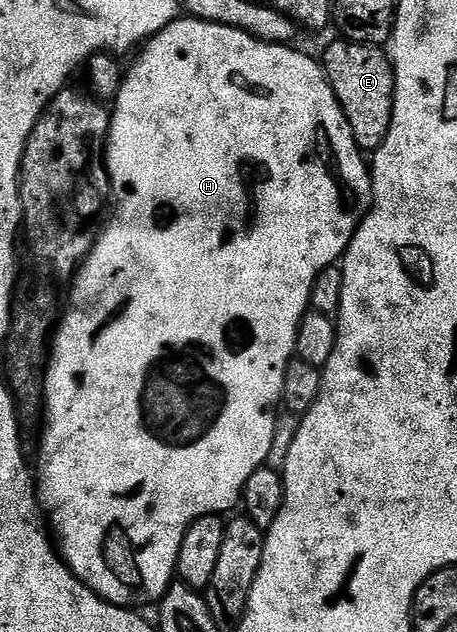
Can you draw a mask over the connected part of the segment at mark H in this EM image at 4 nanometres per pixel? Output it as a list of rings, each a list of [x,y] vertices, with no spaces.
[[[182,16],[182,17],[179,17],[179,19],[178,19],[178,21],[177,21],[177,22],[173,22],[173,24],[171,24],[171,25],[170,25],[170,26],[169,26],[169,27],[168,27],[168,28],[164,28],[164,29],[163,29],[163,30],[161,30],[161,31],[160,31],[160,32],[159,32],[159,34],[156,34],[156,35],[154,35],[154,37],[153,37],[153,38],[151,38],[151,39],[149,39],[149,41],[147,41],[147,42],[146,42],[146,43],[145,43],[145,45],[143,45],[143,46],[142,46],[142,47],[141,47],[141,50],[140,50],[140,53],[142,53],[142,55],[140,55],[140,56],[139,56],[139,58],[138,58],[138,59],[136,59],[136,60],[135,60],[135,62],[134,62],[134,67],[132,67],[132,68],[131,68],[131,70],[130,70],[130,67],[129,67],[129,69],[127,69],[127,70],[126,70],[126,71],[125,71],[125,74],[124,74],[124,77],[123,77],[123,80],[122,80],[122,87],[121,87],[121,88],[120,88],[120,92],[119,92],[119,93],[118,93],[118,97],[117,97],[117,98],[115,98],[115,99],[113,99],[113,102],[112,102],[112,117],[111,117],[111,120],[110,120],[110,137],[109,137],[109,139],[108,139],[108,141],[107,141],[107,144],[106,144],[106,169],[107,169],[107,170],[109,170],[109,171],[110,171],[110,181],[111,181],[111,183],[114,183],[114,184],[116,184],[116,202],[117,202],[117,198],[118,198],[118,211],[116,211],[116,212],[115,212],[115,214],[114,214],[114,219],[112,219],[112,220],[111,220],[111,222],[110,222],[110,219],[109,219],[109,221],[107,221],[107,222],[106,222],[106,223],[105,223],[105,226],[104,226],[104,229],[103,229],[103,230],[102,230],[102,231],[101,231],[101,233],[99,233],[99,235],[98,235],[98,240],[97,240],[97,242],[95,242],[95,244],[94,244],[94,248],[93,248],[93,250],[91,250],[91,252],[90,252],[90,254],[89,254],[89,255],[88,255],[88,256],[87,256],[87,258],[86,258],[86,260],[85,260],[85,262],[83,262],[83,263],[82,263],[82,265],[81,265],[81,266],[79,266],[79,267],[78,267],[78,272],[77,272],[77,274],[75,274],[75,275],[74,275],[74,277],[73,277],[73,279],[72,279],[72,285],[74,285],[74,287],[72,287],[72,288],[71,288],[71,290],[70,290],[70,311],[68,311],[68,312],[67,312],[67,314],[66,314],[66,315],[64,315],[64,316],[63,316],[63,318],[62,318],[62,327],[60,327],[60,328],[59,328],[59,330],[58,330],[58,327],[57,327],[57,330],[56,330],[56,333],[55,333],[55,334],[54,334],[54,335],[53,335],[53,338],[52,338],[52,349],[51,349],[51,350],[50,350],[50,351],[49,351],[49,354],[48,354],[48,365],[47,365],[47,367],[46,367],[46,369],[45,369],[45,371],[44,371],[44,419],[45,419],[45,418],[46,418],[46,431],[44,431],[44,432],[43,432],[43,434],[42,434],[42,451],[40,451],[40,452],[39,452],[39,454],[38,454],[38,470],[37,470],[37,466],[36,466],[36,493],[37,493],[37,496],[38,496],[38,505],[39,505],[39,506],[41,506],[41,507],[42,507],[42,512],[43,512],[43,515],[44,515],[44,518],[45,518],[45,521],[46,521],[46,522],[47,522],[47,523],[48,523],[48,530],[49,530],[49,533],[50,533],[50,534],[51,534],[51,535],[52,535],[52,538],[53,538],[53,541],[54,541],[54,542],[55,542],[55,543],[56,543],[56,549],[57,549],[57,551],[58,551],[58,553],[59,553],[59,555],[60,555],[60,557],[61,557],[61,559],[62,559],[62,561],[63,561],[63,562],[65,562],[65,563],[66,563],[66,567],[67,567],[67,568],[68,568],[68,569],[70,569],[70,571],[72,571],[72,573],[73,573],[73,574],[74,574],[74,575],[76,575],[76,577],[78,577],[78,579],[79,579],[79,580],[81,580],[81,581],[82,581],[82,583],[83,583],[83,584],[84,584],[84,585],[86,585],[86,587],[88,587],[88,588],[89,588],[89,589],[90,589],[90,590],[91,590],[91,591],[92,591],[92,592],[93,592],[93,594],[98,594],[98,595],[99,595],[99,596],[100,596],[100,597],[102,597],[102,598],[103,598],[103,600],[104,600],[104,601],[105,601],[105,602],[111,602],[111,603],[112,603],[112,604],[113,604],[113,606],[120,606],[120,607],[123,607],[123,608],[139,608],[139,607],[138,607],[138,606],[146,606],[146,605],[148,605],[148,604],[149,604],[149,602],[151,602],[151,604],[157,604],[157,603],[159,603],[159,602],[161,602],[161,601],[162,601],[162,598],[163,598],[163,597],[164,597],[164,596],[165,596],[165,595],[166,595],[166,591],[167,591],[167,590],[169,590],[169,589],[170,589],[170,587],[171,587],[171,585],[172,585],[172,583],[173,583],[173,582],[174,582],[174,581],[175,581],[175,578],[176,578],[176,571],[177,571],[177,569],[178,569],[178,553],[179,553],[179,552],[180,552],[180,544],[184,544],[184,536],[185,536],[185,535],[186,535],[186,533],[187,533],[187,532],[188,532],[188,528],[189,528],[189,527],[190,527],[190,526],[191,526],[191,525],[192,525],[192,523],[194,523],[194,522],[195,522],[195,521],[196,521],[196,520],[200,520],[200,519],[201,519],[201,518],[209,518],[209,517],[211,517],[211,516],[226,516],[226,515],[229,515],[229,514],[230,514],[230,513],[231,513],[231,511],[230,511],[230,512],[229,512],[229,510],[230,510],[230,509],[232,509],[232,508],[233,508],[233,506],[235,506],[235,507],[237,507],[237,506],[238,506],[238,505],[239,505],[239,503],[241,503],[241,500],[242,500],[242,489],[243,489],[243,488],[244,488],[244,484],[248,484],[248,476],[252,476],[252,472],[256,472],[256,471],[257,471],[257,470],[260,470],[260,469],[263,469],[263,467],[265,467],[265,466],[266,466],[266,465],[267,465],[267,462],[268,462],[268,460],[269,460],[269,453],[270,453],[270,452],[271,452],[271,451],[272,451],[272,446],[273,446],[273,434],[274,434],[274,433],[275,433],[275,432],[276,432],[276,426],[277,426],[277,420],[278,420],[278,418],[279,418],[279,417],[280,417],[280,403],[281,403],[281,402],[282,402],[282,393],[283,393],[283,392],[284,392],[284,384],[285,384],[285,383],[286,383],[286,369],[288,369],[288,368],[289,368],[289,366],[290,366],[290,364],[291,364],[291,361],[292,361],[292,359],[293,359],[293,358],[294,358],[294,357],[295,357],[295,354],[296,354],[296,351],[297,351],[297,350],[298,350],[298,349],[299,349],[299,344],[298,344],[298,332],[299,332],[299,330],[301,330],[301,328],[302,328],[302,319],[303,319],[303,318],[305,318],[305,317],[306,317],[306,315],[307,315],[307,313],[308,313],[308,311],[309,311],[309,310],[310,310],[310,309],[311,309],[311,305],[310,305],[310,293],[311,293],[311,292],[312,292],[312,284],[313,284],[313,283],[314,283],[314,281],[315,281],[315,280],[316,280],[316,276],[320,276],[320,272],[324,272],[324,268],[328,268],[328,267],[329,267],[329,266],[332,266],[332,265],[335,265],[335,263],[337,263],[337,262],[338,262],[338,261],[339,261],[339,259],[341,259],[341,257],[342,257],[342,255],[343,255],[343,254],[345,254],[345,253],[346,253],[346,249],[347,249],[347,248],[348,248],[348,244],[349,244],[349,243],[350,243],[350,241],[351,241],[351,240],[352,240],[352,236],[353,236],[353,235],[354,235],[354,234],[355,234],[355,233],[356,233],[356,232],[357,232],[357,231],[358,231],[358,225],[360,225],[360,224],[361,224],[361,222],[362,222],[362,216],[363,216],[363,214],[365,214],[365,213],[366,213],[366,211],[367,211],[367,210],[369,210],[369,209],[370,209],[370,204],[371,204],[371,201],[372,201],[372,199],[373,199],[373,196],[374,196],[374,183],[373,183],[373,181],[372,181],[372,170],[371,170],[371,167],[370,167],[370,166],[369,166],[369,165],[368,165],[368,162],[367,162],[367,159],[366,159],[366,162],[365,162],[365,160],[364,160],[364,159],[362,159],[362,158],[365,158],[365,157],[364,157],[364,154],[363,154],[363,151],[361,151],[361,150],[359,150],[359,149],[358,149],[358,145],[357,145],[357,144],[356,144],[356,140],[355,140],[355,139],[354,139],[354,137],[353,137],[353,136],[352,136],[352,128],[351,128],[351,127],[350,127],[350,125],[349,125],[349,124],[348,124],[348,120],[347,120],[347,119],[346,119],[346,117],[345,117],[345,116],[344,116],[344,112],[343,112],[343,111],[342,111],[342,109],[341,109],[341,108],[340,108],[340,104],[339,104],[339,103],[338,103],[338,101],[337,101],[337,100],[336,100],[336,92],[332,92],[332,84],[331,84],[331,83],[330,83],[330,82],[329,82],[329,81],[328,81],[328,80],[327,80],[327,79],[326,79],[326,72],[325,72],[325,70],[323,70],[323,68],[322,68],[322,63],[321,63],[321,61],[319,61],[319,59],[318,59],[318,58],[317,58],[317,57],[314,57],[314,58],[309,58],[309,56],[308,56],[308,55],[306,55],[306,54],[301,54],[301,52],[300,52],[300,51],[298,51],[298,50],[294,50],[294,49],[295,49],[295,47],[294,47],[294,46],[293,46],[293,45],[289,45],[289,46],[277,46],[277,45],[276,45],[276,44],[268,44],[268,43],[267,43],[267,42],[261,42],[261,41],[260,41],[260,40],[256,40],[256,39],[255,39],[255,38],[253,38],[253,37],[252,37],[252,36],[248,36],[248,32],[244,32],[244,31],[243,31],[243,30],[237,30],[237,29],[236,29],[236,28],[228,28],[228,27],[227,27],[227,26],[225,26],[225,25],[224,25],[224,24],[208,24],[208,23],[207,23],[207,22],[201,22],[201,20],[199,20],[199,18],[191,18],[191,17],[189,17],[189,16]]]

